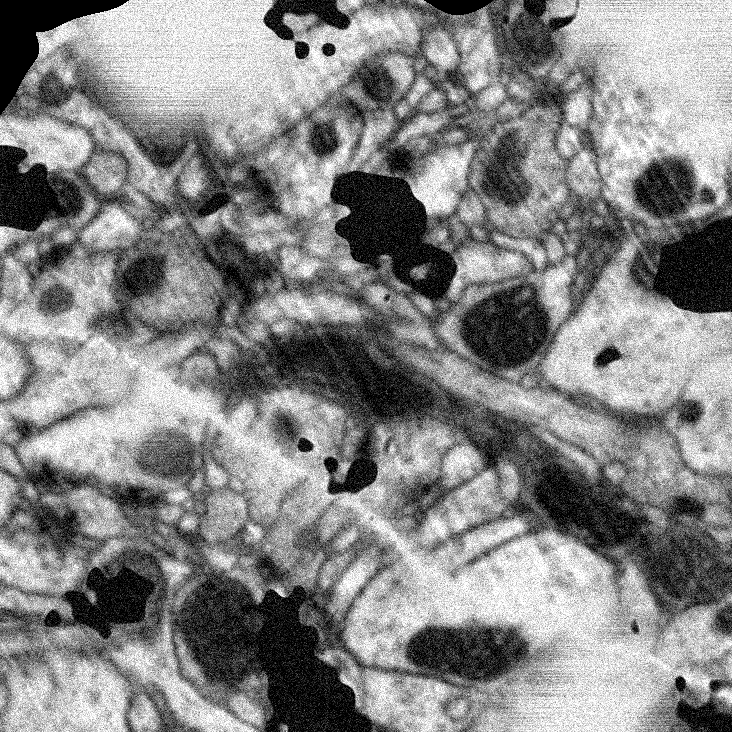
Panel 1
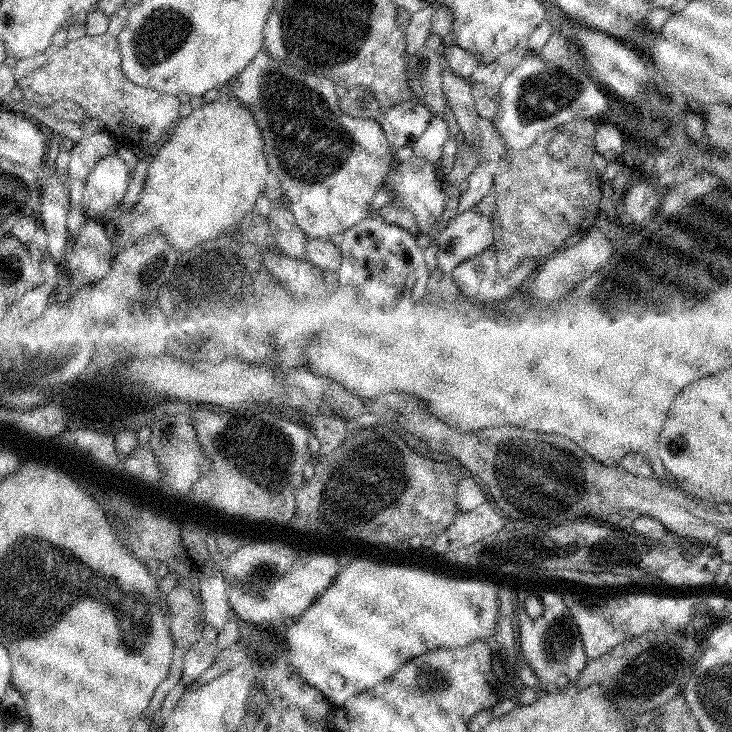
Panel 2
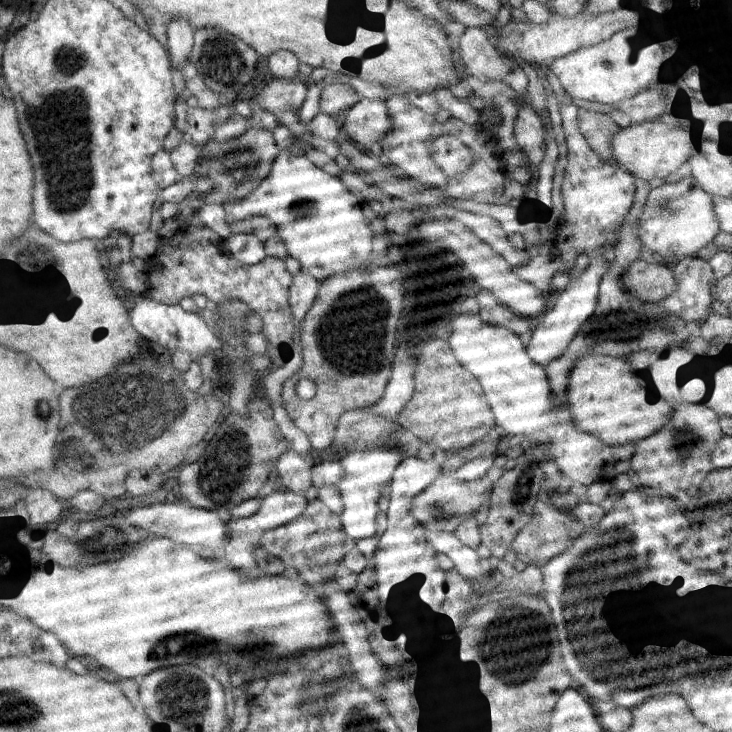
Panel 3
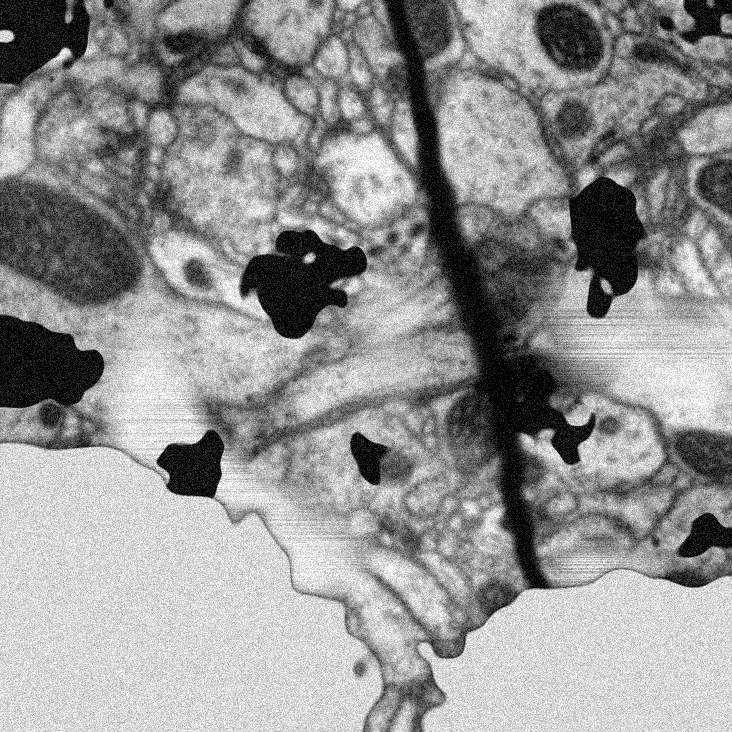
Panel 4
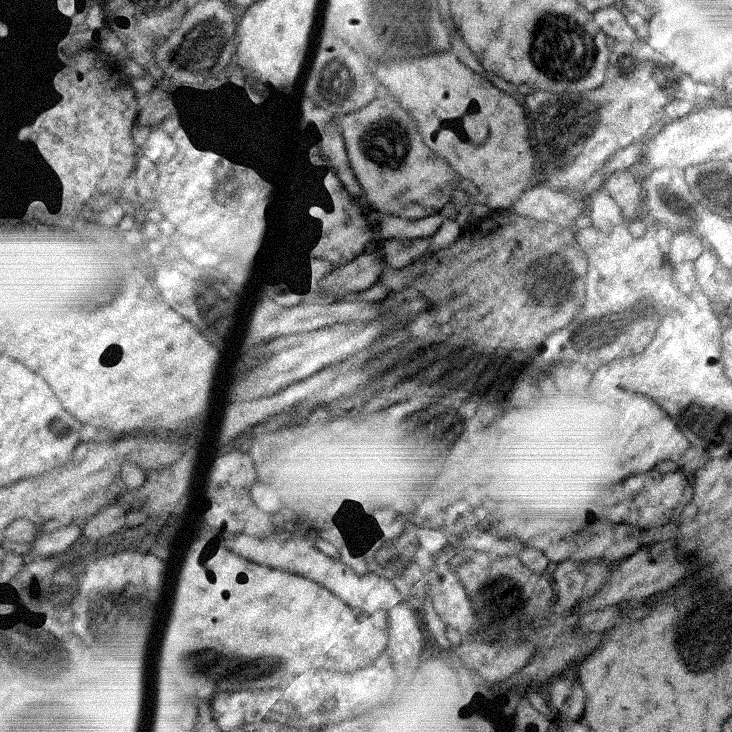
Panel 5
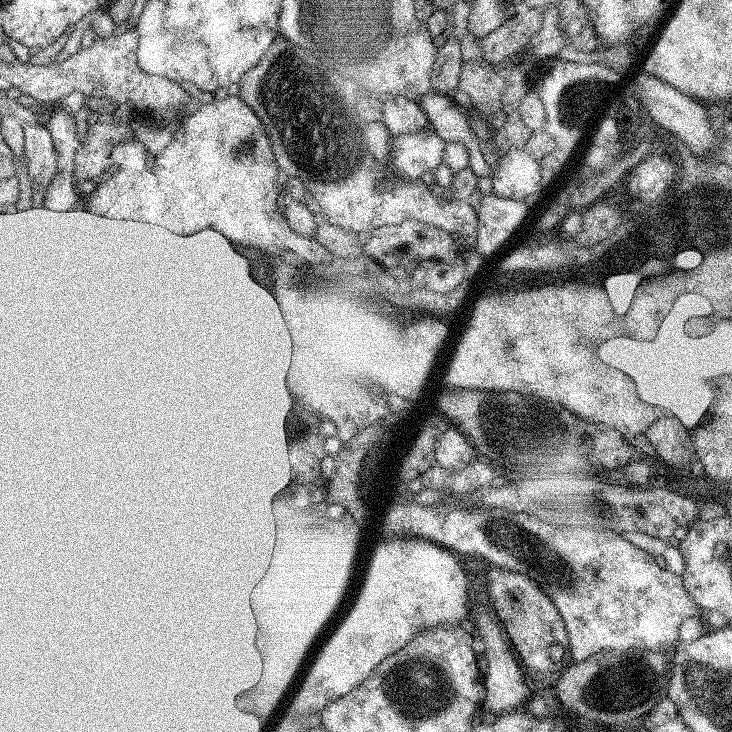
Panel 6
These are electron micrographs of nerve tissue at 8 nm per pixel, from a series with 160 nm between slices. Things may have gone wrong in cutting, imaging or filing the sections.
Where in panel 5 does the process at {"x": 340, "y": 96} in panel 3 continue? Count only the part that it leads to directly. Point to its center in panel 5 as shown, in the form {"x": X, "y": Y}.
{"x": 326, "y": 69}

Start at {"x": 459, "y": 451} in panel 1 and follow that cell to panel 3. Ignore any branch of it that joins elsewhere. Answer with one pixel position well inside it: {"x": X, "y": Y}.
{"x": 294, "y": 469}

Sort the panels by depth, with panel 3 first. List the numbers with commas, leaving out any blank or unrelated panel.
3, 1, 5, 4, 2, 6

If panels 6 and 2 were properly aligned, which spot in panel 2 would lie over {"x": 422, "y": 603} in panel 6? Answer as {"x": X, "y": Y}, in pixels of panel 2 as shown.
{"x": 449, "y": 597}

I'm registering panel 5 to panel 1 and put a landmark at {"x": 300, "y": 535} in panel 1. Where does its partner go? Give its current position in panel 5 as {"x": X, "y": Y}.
{"x": 402, "y": 548}

